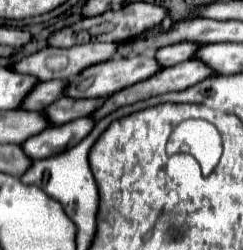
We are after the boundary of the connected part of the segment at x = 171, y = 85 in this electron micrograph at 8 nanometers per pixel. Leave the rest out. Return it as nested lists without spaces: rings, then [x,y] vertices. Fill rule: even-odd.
[[[194,59],[182,61],[174,67],[160,69],[154,77],[140,81],[138,85],[126,87],[118,93],[106,97],[104,105],[100,109],[96,109],[90,117],[94,121],[100,121],[102,117],[116,111],[118,107],[124,107],[124,105],[130,105],[130,103],[136,103],[136,101],[142,101],[142,99],[148,99],[148,97],[154,97],[154,95],[162,95],[162,93],[168,93],[168,91],[188,89],[190,85],[196,85],[198,81],[206,79],[208,75],[212,75],[212,71],[204,63],[194,61]]]

